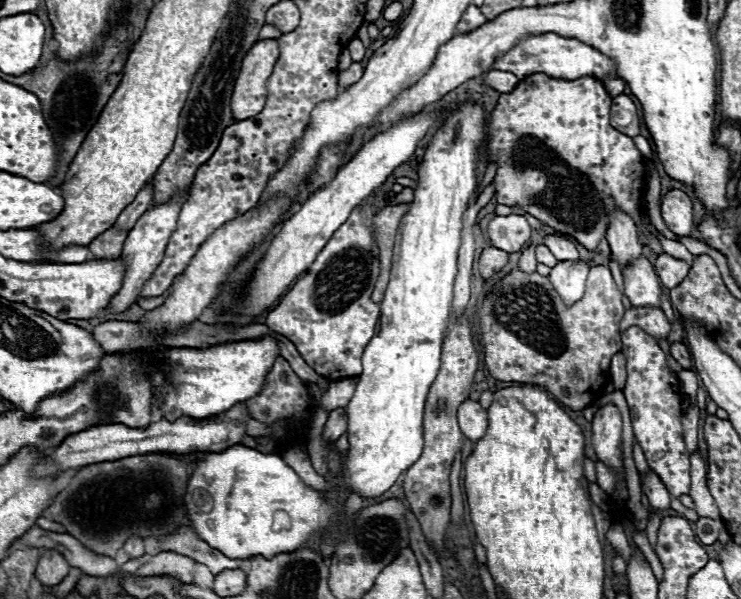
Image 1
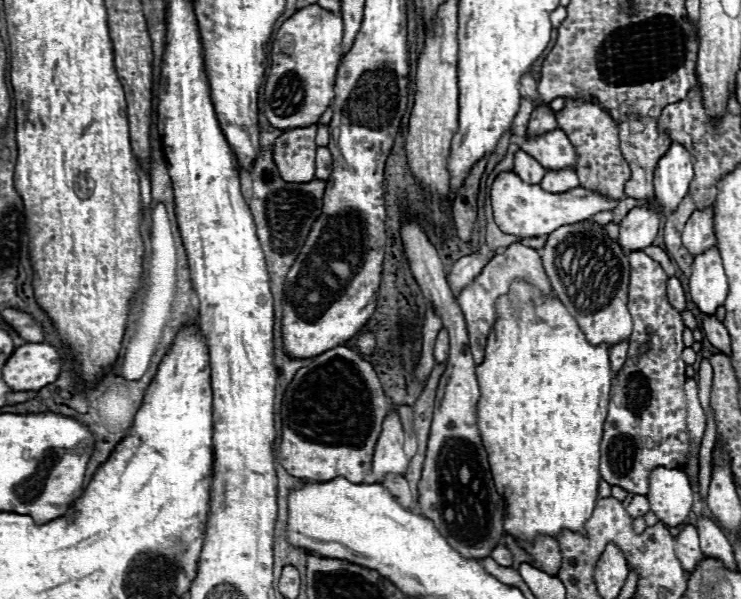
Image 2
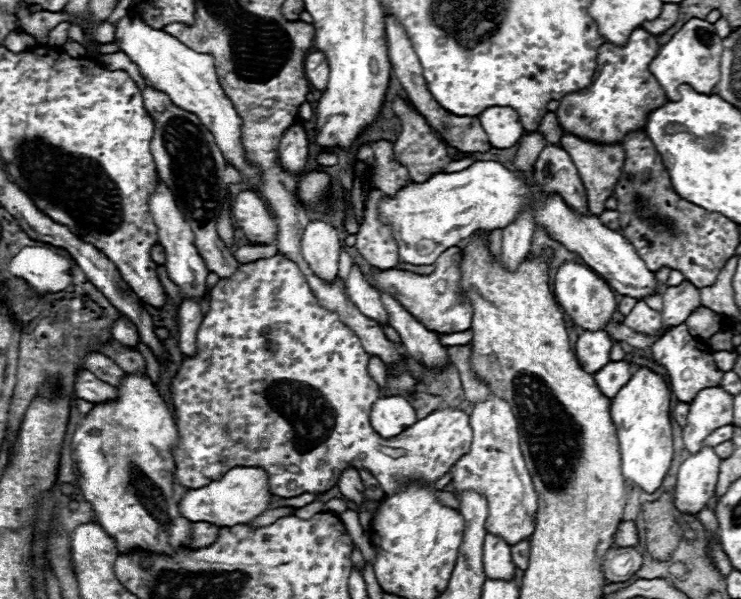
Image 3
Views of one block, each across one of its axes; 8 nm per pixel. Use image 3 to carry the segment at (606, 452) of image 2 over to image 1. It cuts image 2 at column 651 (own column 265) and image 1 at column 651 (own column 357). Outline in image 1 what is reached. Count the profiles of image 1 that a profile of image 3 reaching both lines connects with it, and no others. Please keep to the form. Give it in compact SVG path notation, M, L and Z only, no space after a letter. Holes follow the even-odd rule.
M630 326L622 332L622 344L626 354L628 380L624 386L624 396L630 408L634 436L644 450L648 466L660 476L664 486L672 496L682 496L690 492L690 462L684 444L682 430L682 402L686 394L680 390L676 374L668 366L668 354L658 346L658 342L638 326Z

